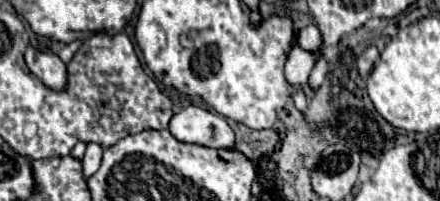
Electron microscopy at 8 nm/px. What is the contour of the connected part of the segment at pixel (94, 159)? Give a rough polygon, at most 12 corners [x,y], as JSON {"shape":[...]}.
{"shape":[[88,145],[84,177],[96,173],[102,161],[102,145]]}

